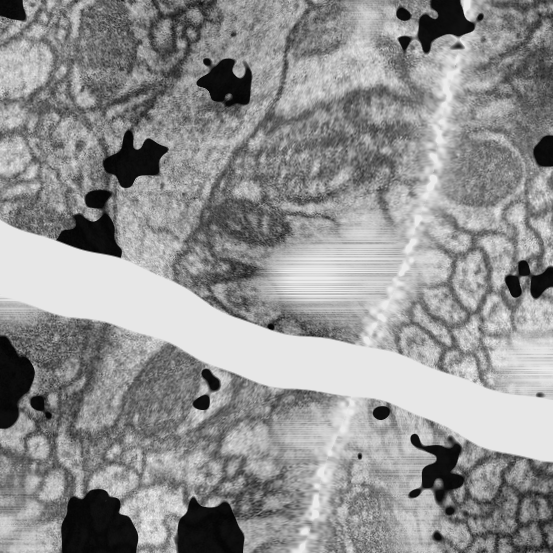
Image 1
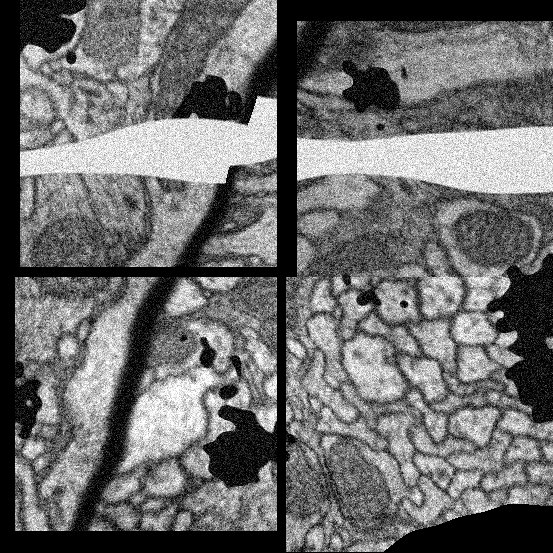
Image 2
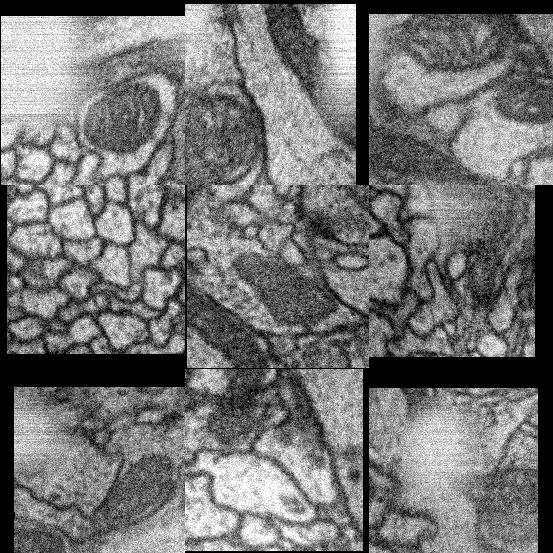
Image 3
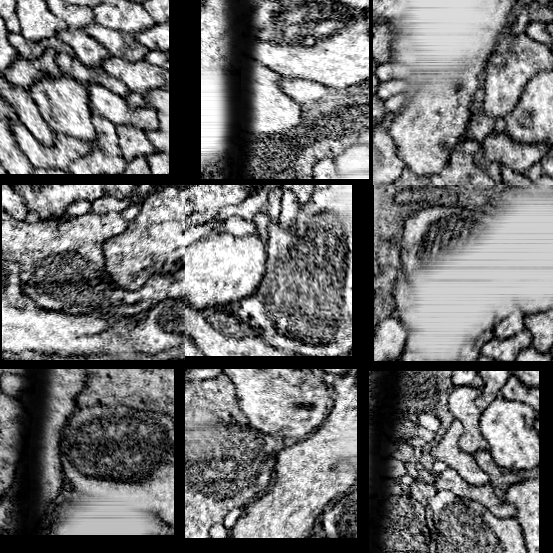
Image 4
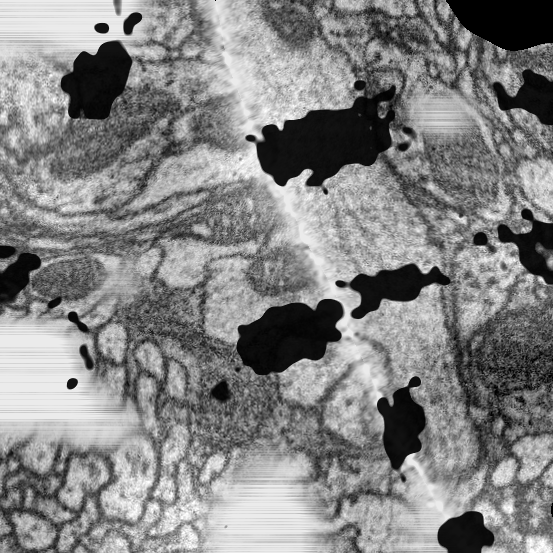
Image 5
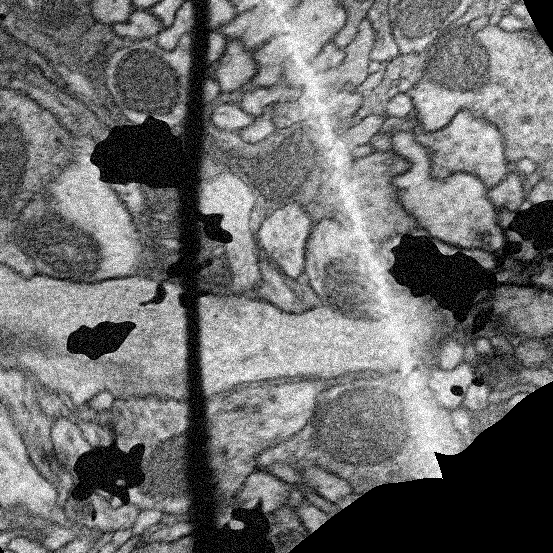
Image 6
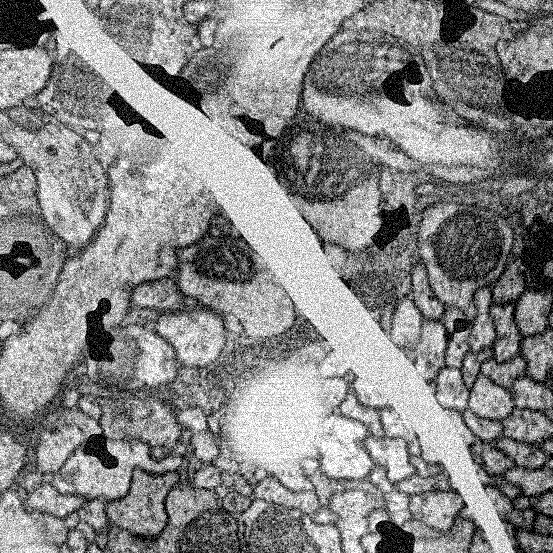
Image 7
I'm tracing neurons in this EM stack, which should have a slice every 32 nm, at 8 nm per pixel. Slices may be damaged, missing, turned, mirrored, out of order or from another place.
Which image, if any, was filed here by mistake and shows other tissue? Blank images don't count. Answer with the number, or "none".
none

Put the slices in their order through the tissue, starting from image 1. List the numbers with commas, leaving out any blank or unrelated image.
1, 5, 6, 7, 4, 3, 2

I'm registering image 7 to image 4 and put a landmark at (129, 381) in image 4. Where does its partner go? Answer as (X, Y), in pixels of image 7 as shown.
(394, 7)

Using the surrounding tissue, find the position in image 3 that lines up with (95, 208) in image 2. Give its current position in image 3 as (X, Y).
(496, 459)

